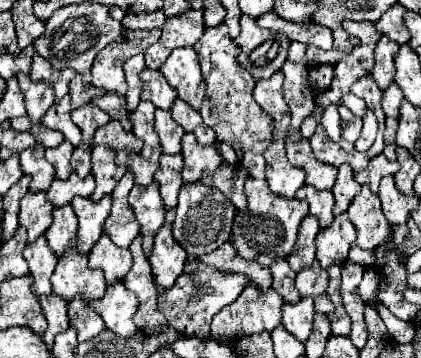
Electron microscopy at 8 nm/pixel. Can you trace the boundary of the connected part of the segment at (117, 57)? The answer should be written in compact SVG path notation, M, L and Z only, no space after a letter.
M159 29L125 31L115 43L107 45L95 57L91 85L101 87L105 91L115 91L117 95L125 95L127 93L127 83L123 79L125 61L137 53L145 53L145 49L159 41L159 37L161 37Z

